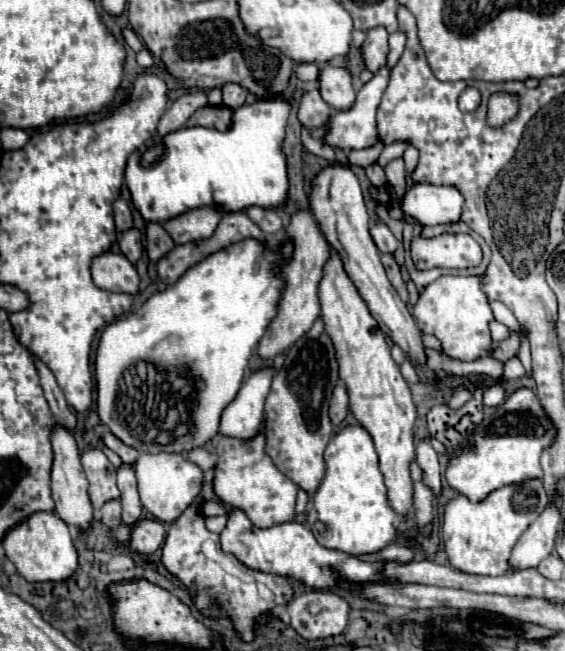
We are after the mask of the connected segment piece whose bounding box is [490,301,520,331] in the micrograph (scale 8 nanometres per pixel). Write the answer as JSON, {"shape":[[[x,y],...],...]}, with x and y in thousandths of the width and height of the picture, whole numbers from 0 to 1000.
{"shape":[[[871,462],[867,472],[871,472],[871,481],[874,481],[874,490],[878,490],[878,493],[892,496],[892,499],[906,508],[917,508],[917,505],[920,505],[920,502],[917,502],[917,493],[913,493],[913,487],[910,487],[910,481],[903,481],[903,475],[899,475],[892,465]]]}

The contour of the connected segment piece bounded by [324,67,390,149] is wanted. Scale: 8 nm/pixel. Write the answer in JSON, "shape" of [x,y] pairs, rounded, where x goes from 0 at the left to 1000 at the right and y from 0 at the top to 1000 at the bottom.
{"shape":[[[676,103],[630,146],[630,155],[619,167],[612,171],[598,171],[584,180],[584,201],[577,207],[577,220],[584,220],[588,226],[605,226],[605,229],[644,229],[644,226],[655,226],[669,217],[669,201],[665,201],[665,167],[673,161],[673,152],[676,152],[676,143],[687,131],[687,112],[690,106],[687,103]]]}

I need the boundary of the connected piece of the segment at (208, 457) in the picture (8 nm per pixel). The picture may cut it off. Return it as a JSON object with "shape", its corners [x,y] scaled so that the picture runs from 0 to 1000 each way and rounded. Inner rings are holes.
{"shape":[[[366,687],[340,690],[340,693],[326,696],[326,702],[329,702],[329,708],[336,708],[336,711],[350,714],[361,727],[365,727],[368,720],[375,720],[375,717],[379,717],[379,711],[382,711],[382,699],[379,699],[379,696],[375,696],[375,693]]]}

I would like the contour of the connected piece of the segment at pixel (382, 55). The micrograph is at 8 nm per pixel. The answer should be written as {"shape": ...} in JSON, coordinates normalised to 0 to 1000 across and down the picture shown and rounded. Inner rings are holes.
{"shape":[[[662,41],[648,51],[641,66],[641,94],[651,109],[665,112],[676,100],[683,100],[687,81],[687,51],[680,41]]]}

